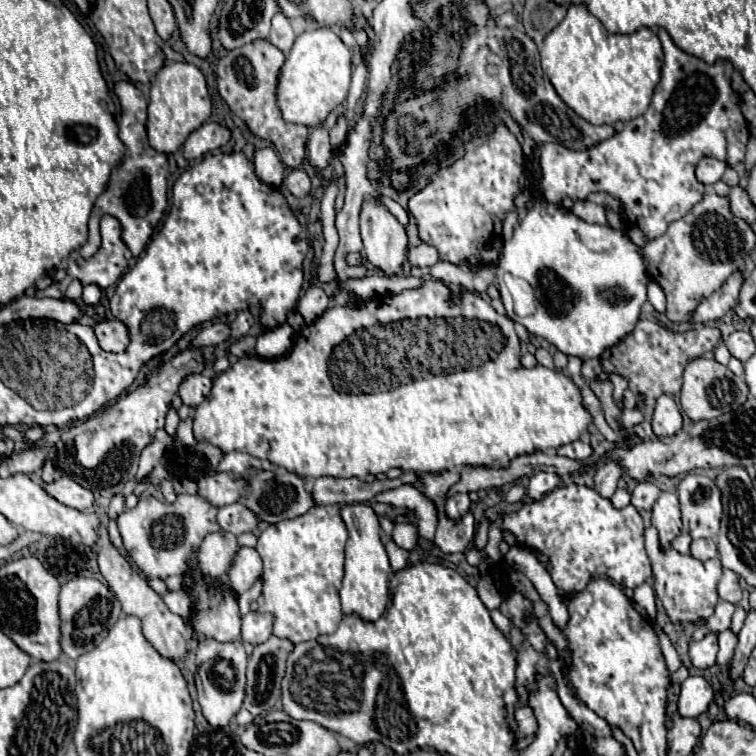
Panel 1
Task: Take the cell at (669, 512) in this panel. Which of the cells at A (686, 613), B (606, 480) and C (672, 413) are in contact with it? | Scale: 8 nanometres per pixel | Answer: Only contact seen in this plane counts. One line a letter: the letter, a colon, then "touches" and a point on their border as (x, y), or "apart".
A: touches (659, 538)
B: apart
C: apart

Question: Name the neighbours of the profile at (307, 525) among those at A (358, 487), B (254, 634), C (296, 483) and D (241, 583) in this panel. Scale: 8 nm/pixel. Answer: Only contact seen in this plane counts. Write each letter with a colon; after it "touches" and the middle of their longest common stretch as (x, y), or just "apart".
A: touches (329, 504)
B: touches (271, 617)
C: touches (291, 518)
D: touches (261, 560)

